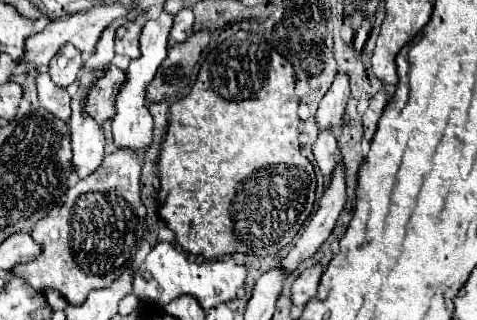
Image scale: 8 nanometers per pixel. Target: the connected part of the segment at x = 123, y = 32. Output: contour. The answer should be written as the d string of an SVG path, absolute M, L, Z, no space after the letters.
M130 20L122 24L116 30L116 54L124 54L128 58L138 58L140 48L138 48L138 38L142 32L142 22L140 20Z

